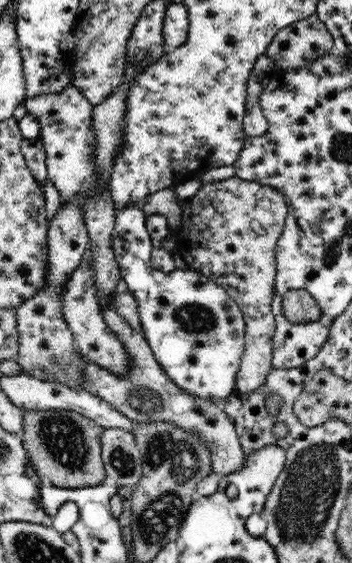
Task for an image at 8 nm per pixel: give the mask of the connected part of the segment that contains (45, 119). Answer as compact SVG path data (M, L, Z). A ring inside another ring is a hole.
M67 86L57 94L45 94L43 97L26 98L24 100L28 113L39 118L40 138L46 151L48 180L59 190L60 199L66 204L77 204L85 227L89 231L88 251L95 265L94 280L97 283L96 299L103 310L105 305L113 304L113 293L117 281L121 278L119 263L111 247L116 212L111 203L111 190L99 194L99 186L95 183L95 162L91 162L95 151L95 136L92 131L91 107L93 104L85 98L77 87Z

